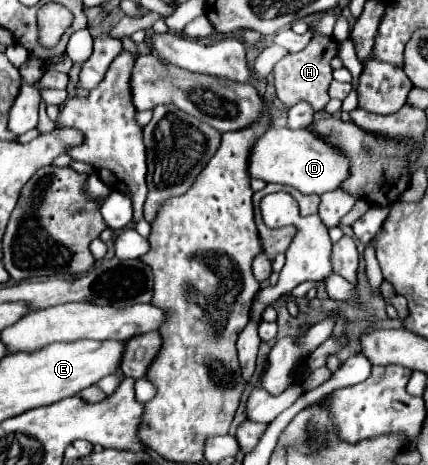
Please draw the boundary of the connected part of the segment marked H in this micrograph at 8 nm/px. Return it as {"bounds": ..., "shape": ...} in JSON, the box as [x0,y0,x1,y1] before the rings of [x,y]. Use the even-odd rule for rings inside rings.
{"bounds":[274,36,338,110],"shape":[[[314,36],[310,44],[296,54],[284,56],[276,66],[274,66],[274,86],[276,86],[276,96],[286,104],[292,106],[300,100],[306,100],[314,110],[324,110],[326,102],[330,100],[328,96],[328,86],[330,86],[330,58],[334,58],[338,52],[338,46],[334,38],[326,36]]]}

